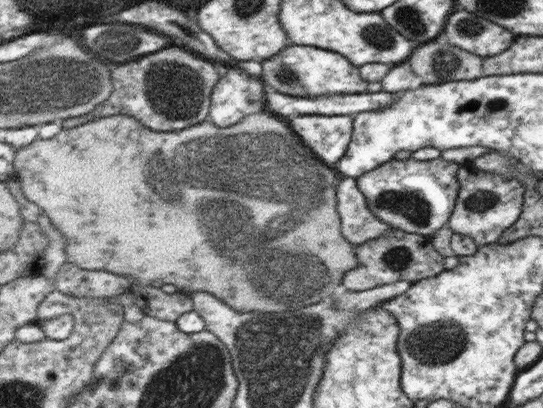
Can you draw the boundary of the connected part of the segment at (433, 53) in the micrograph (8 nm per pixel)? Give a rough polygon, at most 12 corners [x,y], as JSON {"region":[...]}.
{"region":[[442,36],[407,58],[422,85],[482,78],[484,58]]}

